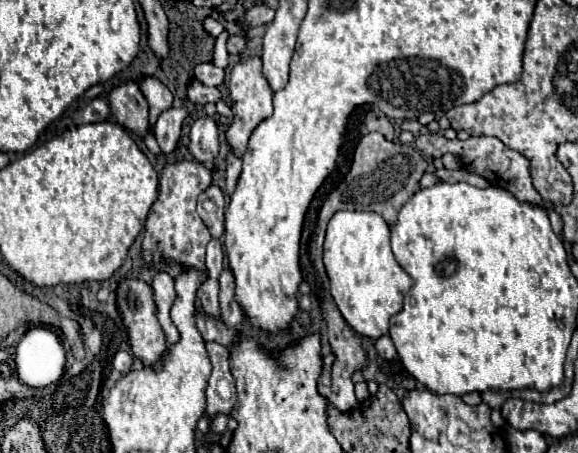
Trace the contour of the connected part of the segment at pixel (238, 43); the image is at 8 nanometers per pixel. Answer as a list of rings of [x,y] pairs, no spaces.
[[[229,37],[227,39],[227,51],[229,55],[241,55],[245,49],[247,49],[247,43],[249,43],[249,37]]]

